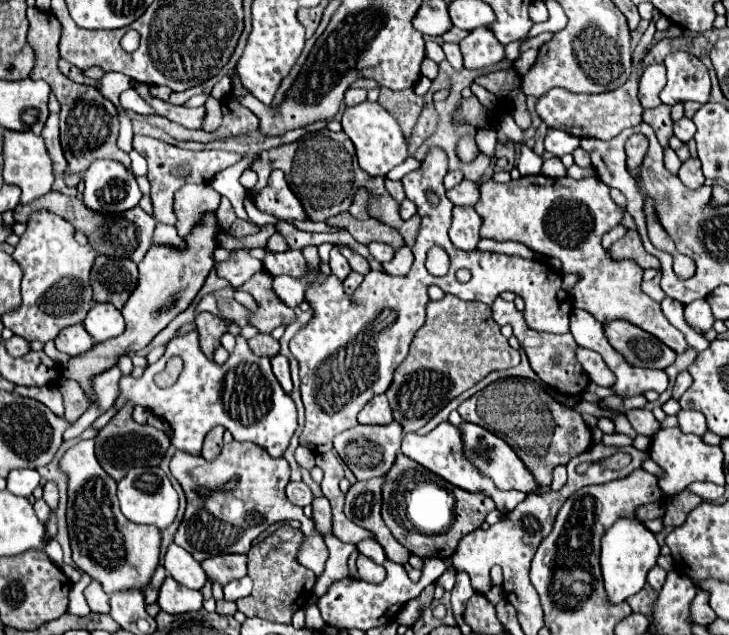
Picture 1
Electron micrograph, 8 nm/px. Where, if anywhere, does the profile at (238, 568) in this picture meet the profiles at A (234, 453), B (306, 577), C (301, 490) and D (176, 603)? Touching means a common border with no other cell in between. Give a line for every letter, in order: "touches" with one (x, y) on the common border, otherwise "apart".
A: touches (223, 554)
B: touches (246, 564)
C: apart
D: apart

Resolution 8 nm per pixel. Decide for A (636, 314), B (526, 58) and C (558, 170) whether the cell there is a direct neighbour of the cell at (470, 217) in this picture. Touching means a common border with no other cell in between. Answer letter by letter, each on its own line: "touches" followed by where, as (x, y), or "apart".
A: touches (481, 220)
B: apart
C: apart

